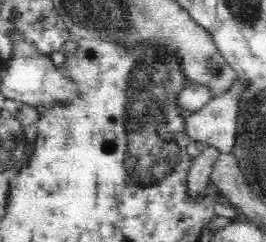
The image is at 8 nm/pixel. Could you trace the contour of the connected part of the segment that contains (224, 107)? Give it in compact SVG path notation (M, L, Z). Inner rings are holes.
M237 79L228 92L208 101L200 110L185 118L190 140L215 146L220 153L230 153L235 145L239 96L245 82Z

